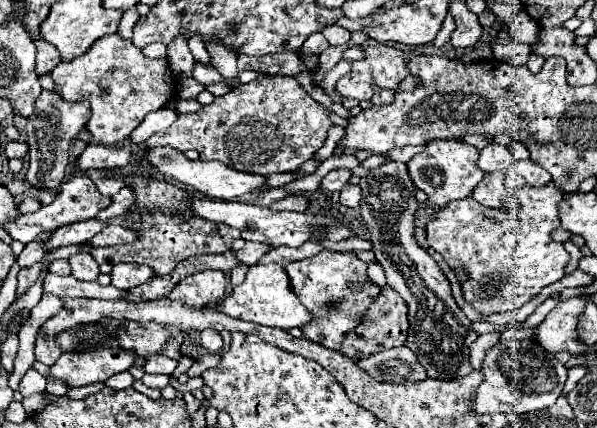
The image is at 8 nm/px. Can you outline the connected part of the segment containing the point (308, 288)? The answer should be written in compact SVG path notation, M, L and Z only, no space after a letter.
M320 251L314 257L300 259L284 267L294 295L298 295L302 305L312 313L312 321L300 327L304 339L320 343L326 349L340 351L344 335L362 321L366 309L380 293L380 287L370 283L366 267L368 265L362 263L354 253L336 251Z

